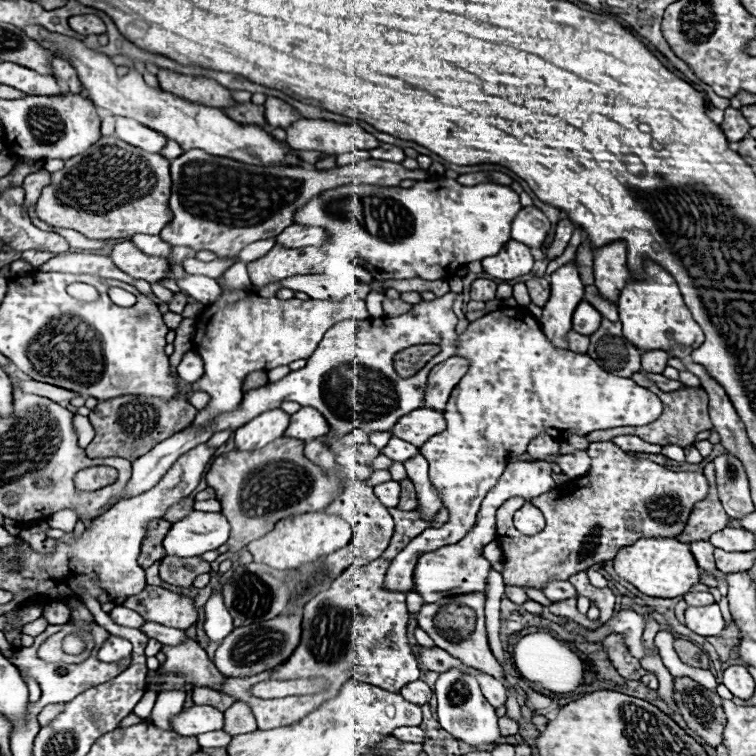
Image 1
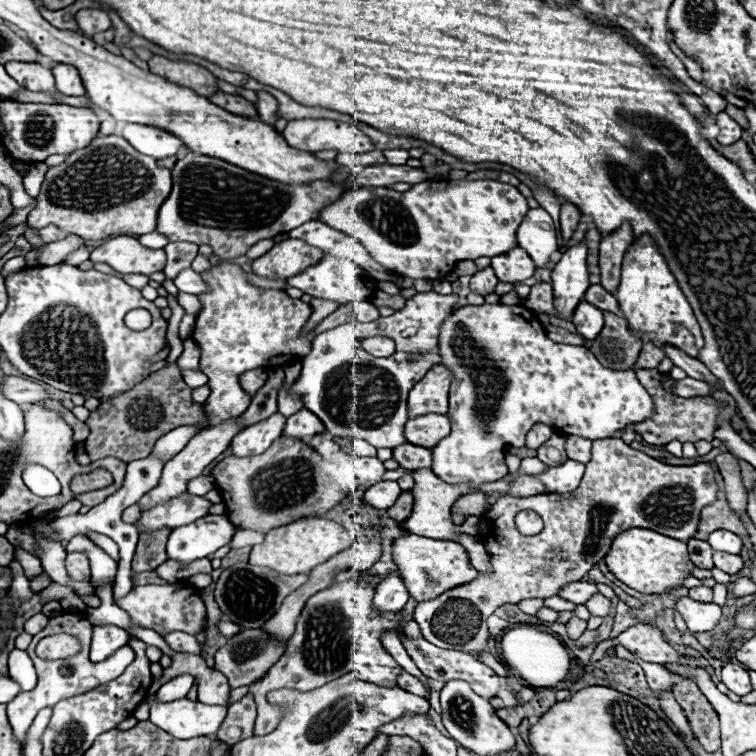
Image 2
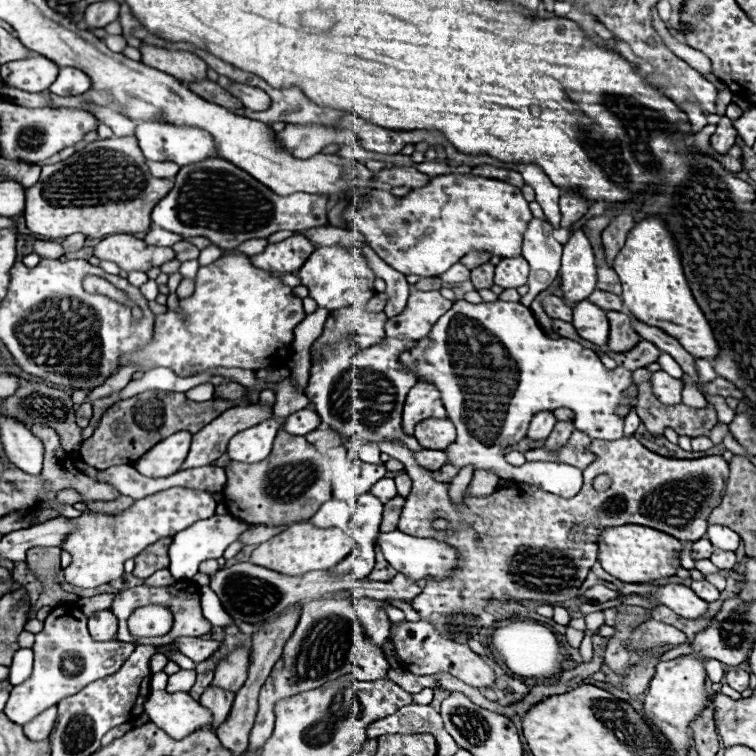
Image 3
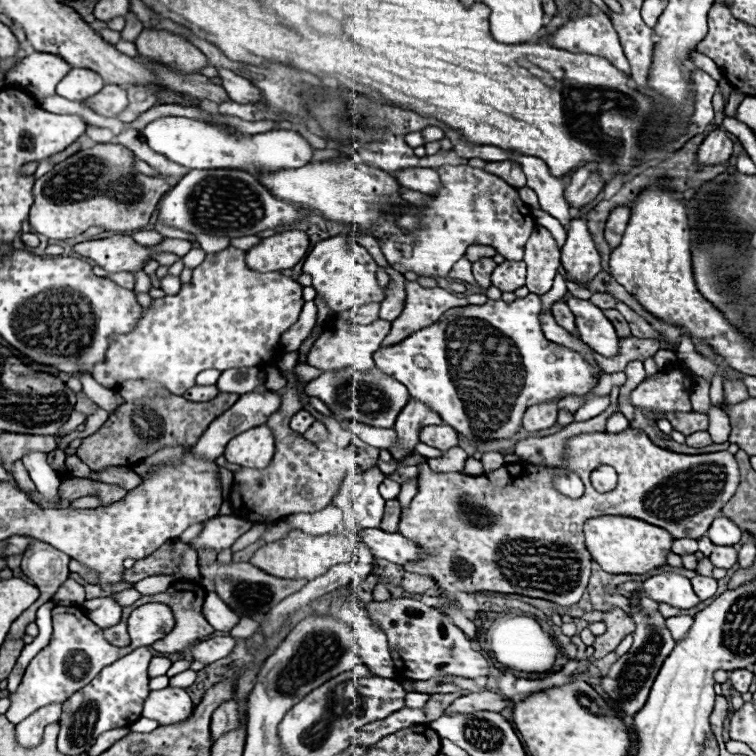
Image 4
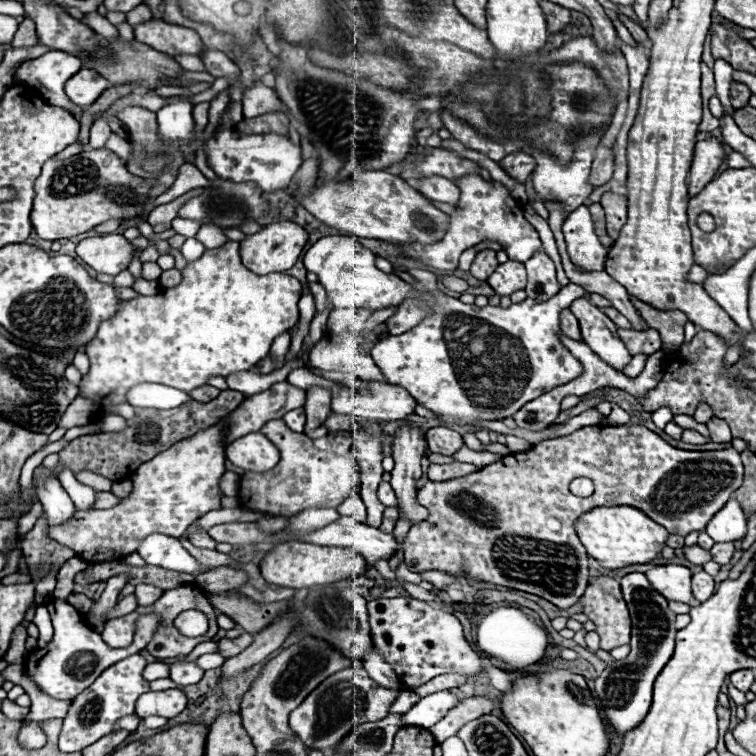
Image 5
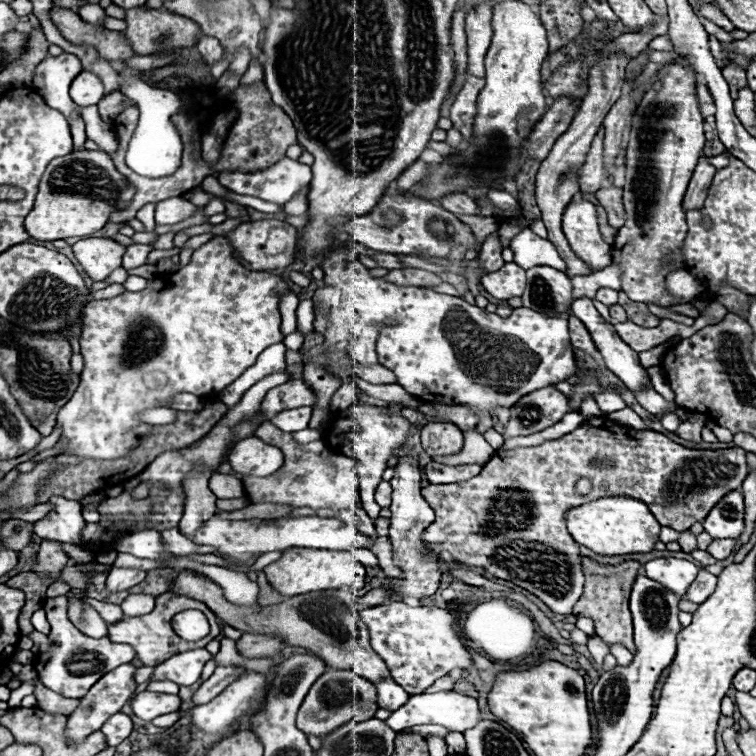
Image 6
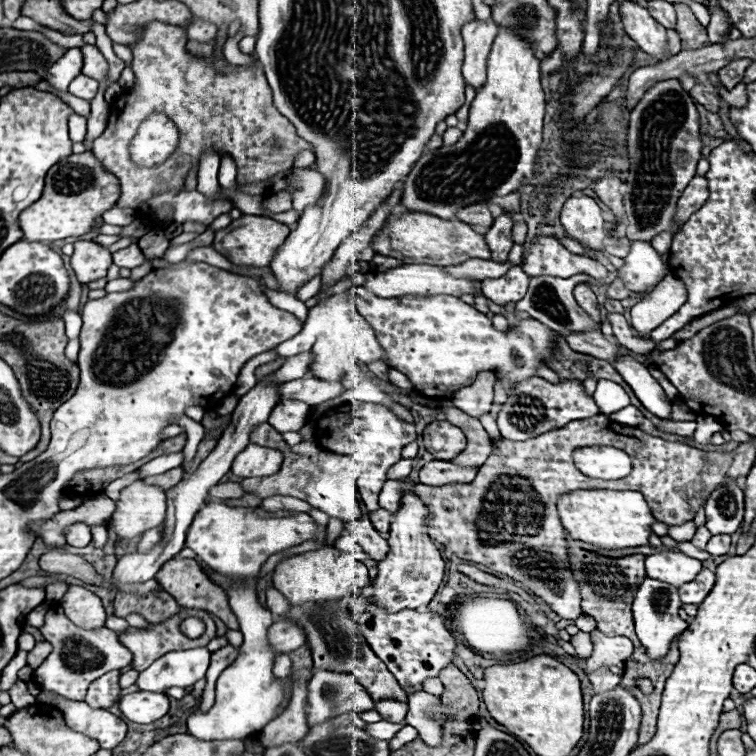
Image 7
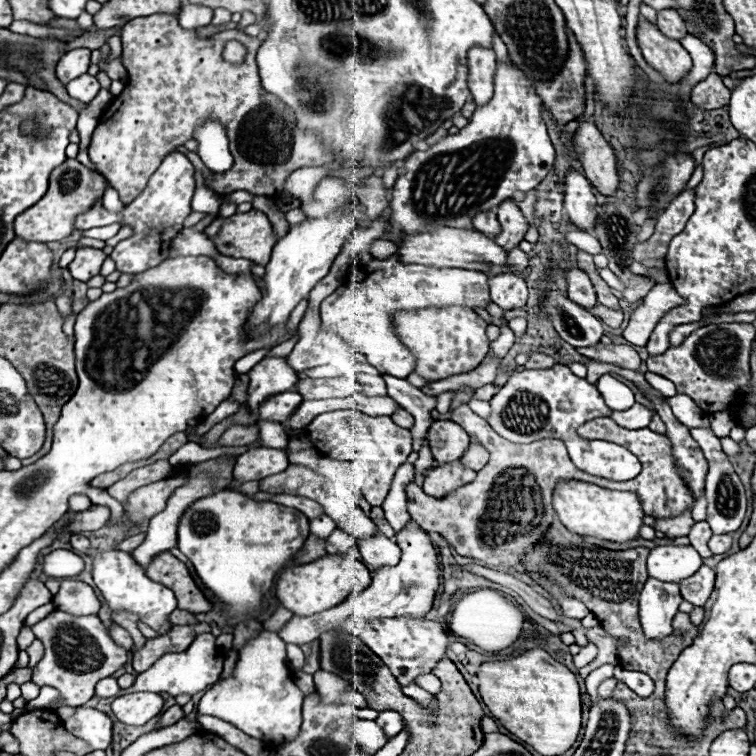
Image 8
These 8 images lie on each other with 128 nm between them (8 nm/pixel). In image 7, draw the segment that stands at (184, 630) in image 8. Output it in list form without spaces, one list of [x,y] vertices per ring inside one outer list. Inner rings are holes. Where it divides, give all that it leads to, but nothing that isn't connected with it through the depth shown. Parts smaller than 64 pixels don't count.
[[[182,608],[182,612],[176,614],[176,616],[172,616],[168,622],[156,624],[156,626],[152,626],[152,628],[148,628],[148,630],[130,628],[128,632],[120,634],[120,642],[134,654],[132,668],[134,668],[134,670],[146,670],[156,658],[160,658],[160,656],[164,656],[164,654],[168,654],[168,652],[172,652],[172,650],[188,650],[188,648],[204,646],[204,644],[208,644],[214,636],[216,636],[216,626],[214,626],[214,620],[210,618],[208,612],[204,612],[204,610],[194,610],[194,608]],[[192,616],[194,616],[194,618],[200,618],[200,620],[204,622],[204,626],[206,626],[204,636],[200,636],[200,638],[196,638],[196,640],[186,638],[186,636],[180,632],[180,622],[182,622],[184,618],[192,618]]]

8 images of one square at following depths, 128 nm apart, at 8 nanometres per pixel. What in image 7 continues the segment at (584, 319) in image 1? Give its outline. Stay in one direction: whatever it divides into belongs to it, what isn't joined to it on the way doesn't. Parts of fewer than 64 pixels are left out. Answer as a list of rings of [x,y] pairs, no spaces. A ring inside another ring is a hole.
[[[578,284],[574,288],[574,296],[576,296],[576,302],[596,320],[600,322],[600,310],[598,310],[598,302],[596,302],[596,294],[592,292],[592,288],[588,284]],[[624,350],[624,356],[612,362],[614,368],[620,372],[620,376],[630,384],[634,394],[640,398],[642,406],[656,414],[658,418],[668,420],[672,416],[672,400],[666,398],[662,386],[650,376],[648,368],[640,362],[636,362],[628,350]]]

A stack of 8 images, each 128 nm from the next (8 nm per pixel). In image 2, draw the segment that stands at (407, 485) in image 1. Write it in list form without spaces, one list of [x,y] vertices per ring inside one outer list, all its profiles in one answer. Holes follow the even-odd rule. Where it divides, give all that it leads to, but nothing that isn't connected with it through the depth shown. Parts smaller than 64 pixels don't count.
[[[402,492],[400,498],[394,502],[394,506],[390,506],[386,512],[394,522],[404,522],[412,512],[412,504],[414,504],[412,494],[410,492]]]

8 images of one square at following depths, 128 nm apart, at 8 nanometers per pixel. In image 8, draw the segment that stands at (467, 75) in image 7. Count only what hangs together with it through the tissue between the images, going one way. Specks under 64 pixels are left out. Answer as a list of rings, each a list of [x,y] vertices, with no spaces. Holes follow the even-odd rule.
[[[470,48],[468,54],[468,86],[476,106],[484,106],[494,94],[494,72],[496,72],[496,54],[488,48]]]

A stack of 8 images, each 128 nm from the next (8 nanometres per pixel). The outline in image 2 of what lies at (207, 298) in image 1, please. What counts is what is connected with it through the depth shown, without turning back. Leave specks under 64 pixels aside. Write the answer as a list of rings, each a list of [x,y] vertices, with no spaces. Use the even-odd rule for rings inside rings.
[[[184,268],[184,270],[174,278],[174,284],[178,286],[178,290],[188,292],[188,294],[196,294],[196,296],[208,290],[208,286],[202,282],[200,274],[194,272],[192,268]]]

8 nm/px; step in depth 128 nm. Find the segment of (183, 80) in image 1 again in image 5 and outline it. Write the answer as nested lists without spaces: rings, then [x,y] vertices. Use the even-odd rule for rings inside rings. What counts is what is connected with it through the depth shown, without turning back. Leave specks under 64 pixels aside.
[[[156,18],[136,24],[134,38],[168,56],[178,56],[178,54],[200,56],[204,52],[204,44],[200,42],[200,36],[194,30],[188,30],[184,26],[172,26]]]

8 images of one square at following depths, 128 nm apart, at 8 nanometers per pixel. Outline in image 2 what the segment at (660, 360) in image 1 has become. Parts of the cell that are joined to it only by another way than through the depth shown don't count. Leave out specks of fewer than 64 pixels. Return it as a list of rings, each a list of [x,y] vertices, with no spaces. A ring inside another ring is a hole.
[[[646,342],[636,364],[634,364],[634,370],[638,370],[638,368],[658,368],[662,358],[666,358],[664,350],[660,346],[656,346],[654,342]]]

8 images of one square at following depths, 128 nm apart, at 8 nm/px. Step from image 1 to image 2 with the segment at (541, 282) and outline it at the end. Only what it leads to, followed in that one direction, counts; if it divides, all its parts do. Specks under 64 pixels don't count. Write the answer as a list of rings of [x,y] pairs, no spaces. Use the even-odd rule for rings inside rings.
[[[536,284],[536,286],[532,286],[532,290],[530,290],[528,298],[526,298],[526,308],[534,310],[534,312],[544,312],[544,314],[556,316],[552,286],[550,284]]]

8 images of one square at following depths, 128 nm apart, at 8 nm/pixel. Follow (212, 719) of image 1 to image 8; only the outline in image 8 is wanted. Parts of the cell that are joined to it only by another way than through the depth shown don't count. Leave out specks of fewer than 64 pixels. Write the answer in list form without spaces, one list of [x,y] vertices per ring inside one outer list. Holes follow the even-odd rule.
[[[134,692],[134,694],[118,696],[110,706],[120,722],[128,726],[142,726],[162,712],[164,700],[160,694]]]

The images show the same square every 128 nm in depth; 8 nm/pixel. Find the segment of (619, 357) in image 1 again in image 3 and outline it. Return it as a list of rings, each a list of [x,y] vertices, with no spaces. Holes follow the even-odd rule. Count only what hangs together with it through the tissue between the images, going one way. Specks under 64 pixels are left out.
[[[608,310],[606,312],[608,320],[610,320],[610,340],[608,340],[608,348],[614,352],[624,352],[632,346],[636,346],[636,342],[640,342],[642,338],[634,332],[634,328],[630,326],[630,318],[622,312],[614,312]]]

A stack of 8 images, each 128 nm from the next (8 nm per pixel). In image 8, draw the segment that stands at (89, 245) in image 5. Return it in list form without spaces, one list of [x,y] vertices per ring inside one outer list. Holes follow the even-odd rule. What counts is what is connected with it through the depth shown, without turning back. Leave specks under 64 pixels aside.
[[[78,248],[74,260],[70,262],[70,272],[74,276],[74,280],[80,282],[88,282],[92,276],[100,274],[100,266],[104,262],[106,254],[102,250],[96,248]]]

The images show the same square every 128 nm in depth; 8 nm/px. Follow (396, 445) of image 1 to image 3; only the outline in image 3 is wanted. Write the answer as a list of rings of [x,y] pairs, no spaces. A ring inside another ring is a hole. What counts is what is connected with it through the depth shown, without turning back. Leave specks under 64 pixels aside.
[[[422,450],[416,452],[416,460],[428,470],[440,470],[444,464],[448,464],[448,454],[444,454],[444,450]]]

